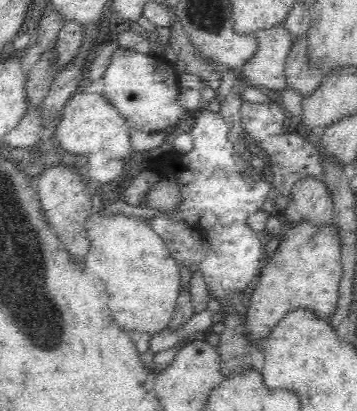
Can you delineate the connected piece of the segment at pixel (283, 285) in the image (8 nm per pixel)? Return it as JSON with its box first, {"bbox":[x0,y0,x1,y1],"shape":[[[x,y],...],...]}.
{"bbox":[247,221,341,342],"shape":[[[333,221],[329,226],[316,226],[311,222],[297,222],[286,226],[283,239],[273,255],[266,258],[258,274],[258,285],[253,290],[247,308],[247,339],[260,342],[290,310],[305,307],[323,319],[332,316],[338,305],[341,265],[341,241]]]}

